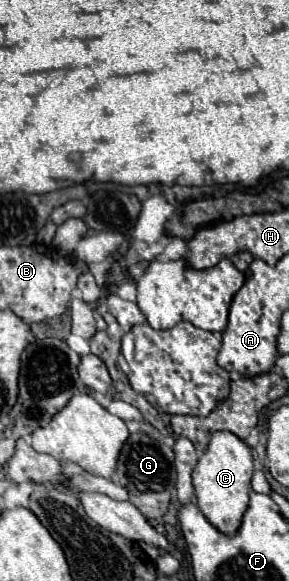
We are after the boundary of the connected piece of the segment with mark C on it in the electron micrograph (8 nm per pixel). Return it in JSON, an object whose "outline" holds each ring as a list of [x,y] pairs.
{"outline":[[[222,430],[212,434],[206,452],[192,472],[196,504],[220,532],[236,532],[236,528],[240,526],[240,516],[244,516],[248,508],[248,496],[252,492],[250,480],[254,472],[252,458],[252,448],[242,438],[228,430]]]}

